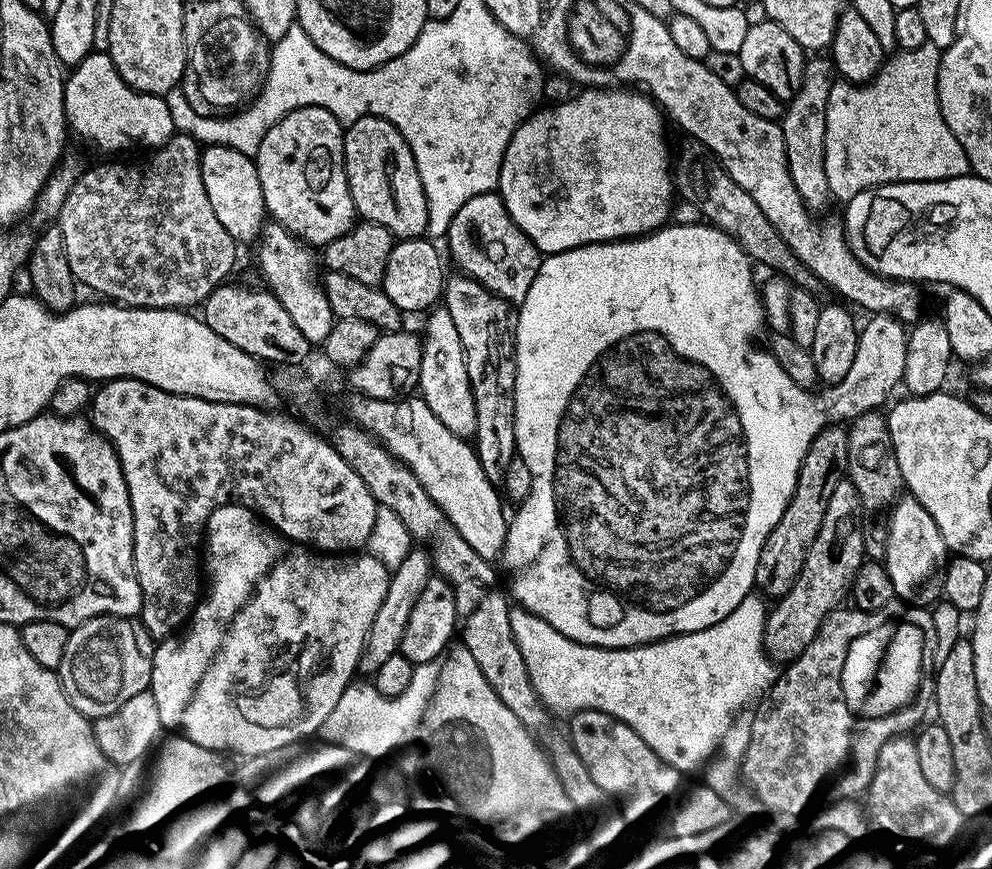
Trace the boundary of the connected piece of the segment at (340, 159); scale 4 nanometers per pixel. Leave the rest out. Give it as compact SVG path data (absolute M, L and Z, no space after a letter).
M299 108L288 112L271 128L266 138L262 138L262 146L258 146L254 157L258 182L262 182L267 215L309 246L328 244L334 238L350 231L358 220L344 169L344 133L345 129L336 116L330 114L330 110Z

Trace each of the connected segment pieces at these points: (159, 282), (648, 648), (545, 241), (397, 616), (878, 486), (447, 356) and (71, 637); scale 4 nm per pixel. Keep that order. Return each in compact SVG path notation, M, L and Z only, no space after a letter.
M174 134L155 149L145 160L140 160L137 164L100 164L97 168L92 168L89 172L81 171L76 180L72 183L72 189L68 191L68 196L62 202L60 215L58 217L58 227L62 230L62 242L66 242L66 258L70 262L70 270L74 278L81 285L93 288L96 292L101 292L101 297L115 302L121 306L130 308L179 308L181 310L192 310L203 305L209 294L220 287L229 279L232 267L236 264L237 241L218 222L214 214L214 206L210 206L210 198L206 198L206 186L202 180L202 166L200 165L200 154L202 148L193 136L187 134Z
M749 594L746 598L742 598L742 602L738 602L738 606L730 614L726 614L726 618L722 618L722 622L718 622L706 630L687 632L681 636L669 636L667 640L657 640L654 644L639 644L636 648L599 648L582 642L574 642L572 639L566 638L565 635L558 633L558 630L554 630L544 619L538 618L533 612L526 611L517 604L510 607L510 628L522 653L523 661L526 662L530 682L540 696L540 701L549 710L556 714L559 712L575 714L586 710L610 714L615 720L621 720L623 724L633 728L667 764L674 765L678 771L684 773L685 777L695 778L710 790L714 790L714 794L721 796L729 806L736 809L741 817L756 816L761 815L762 812L760 801L742 783L740 767L750 742L750 730L754 726L754 714L758 710L760 701L768 695L772 685L775 684L778 675L777 661L771 660L764 650L764 621L766 619L766 604L764 608L764 603L766 600L763 595Z
M624 86L584 88L577 92L580 92L577 96L572 96L569 100L554 105L553 108L541 107L533 111L527 120L521 122L518 130L514 130L510 146L506 146L506 154L502 158L498 195L502 198L510 218L514 218L522 234L526 234L526 238L530 238L530 242L534 242L534 246L542 254L568 252L571 248L581 248L587 244L607 244L643 238L649 232L657 232L659 228L665 227L674 212L674 156L670 148L668 152L668 136L664 133L666 116L660 105L651 96L639 90L629 90Z
M413 546L410 554L406 554L406 558L402 558L400 565L388 576L386 598L382 598L378 614L374 614L374 622L364 639L364 652L358 661L359 671L368 675L365 677L375 677L378 666L383 666L395 652L399 652L402 634L406 631L406 622L410 618L410 610L414 610L414 602L418 602L418 594L422 594L422 586L426 586L433 572L432 557L427 547Z
M883 411L867 412L856 417L847 425L848 429L848 470L846 478L858 490L860 507L865 513L876 516L879 512L887 513L898 497L905 491L902 470L898 470L898 458L894 454L894 442L890 438L888 417Z
M436 311L427 317L429 320L425 322L424 332L422 331L418 392L426 406L434 410L438 422L446 426L446 430L450 430L455 436L472 438L476 435L476 411L474 394L470 390L466 374L464 347L458 338L458 330L454 330L454 322L443 311Z
M118 616L92 617L82 622L68 633L66 654L62 654L62 662L58 675L66 698L82 715L89 718L114 714L114 710L134 698L134 694L149 691L152 683L152 654L154 651L154 637L145 630L139 619Z

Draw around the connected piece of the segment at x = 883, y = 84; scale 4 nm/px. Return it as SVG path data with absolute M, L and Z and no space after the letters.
M933 44L918 46L918 50L900 52L896 57L885 59L884 67L880 73L866 84L850 84L847 82L833 83L830 90L829 105L826 106L826 136L825 136L825 168L826 178L829 179L831 195L840 202L847 202L867 188L878 188L881 184L897 184L898 182L922 182L923 180L949 180L959 176L969 175L968 155L962 150L962 142L946 126L946 118L942 118L942 110L938 102L938 70L940 69L940 57L942 49Z

